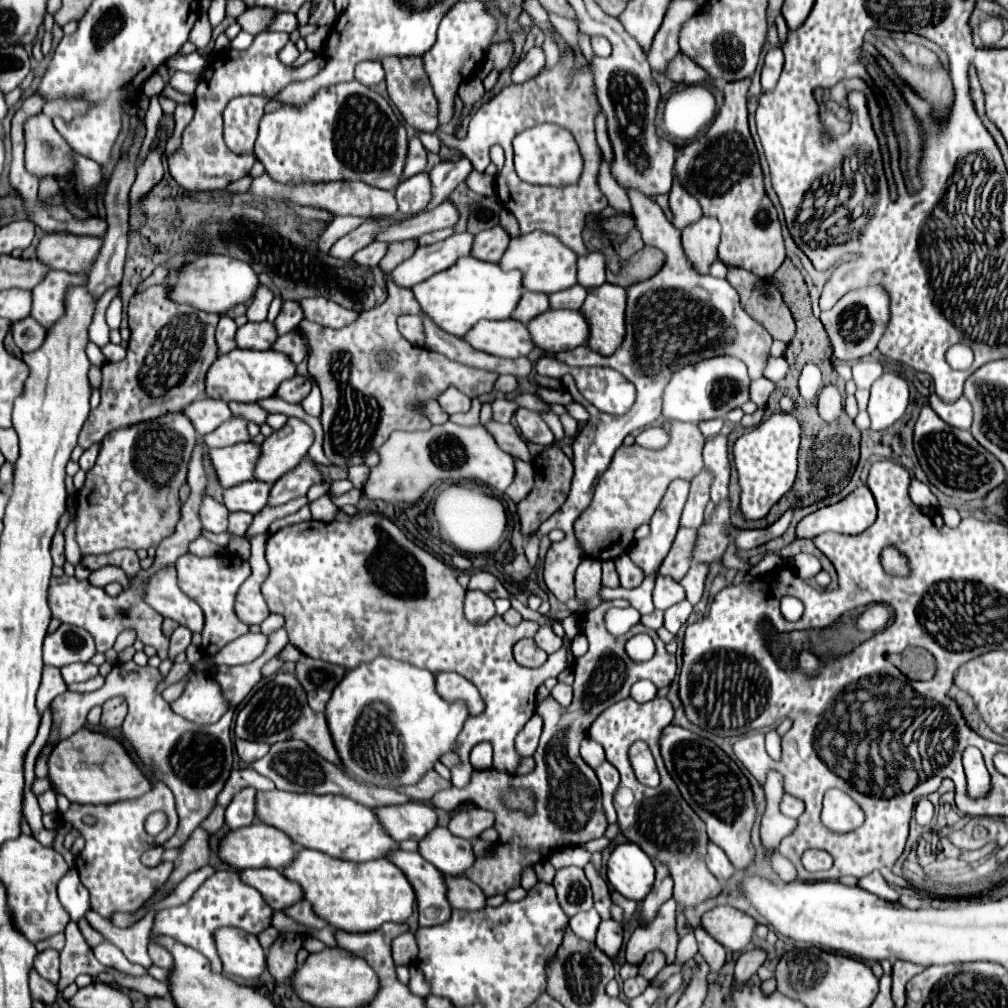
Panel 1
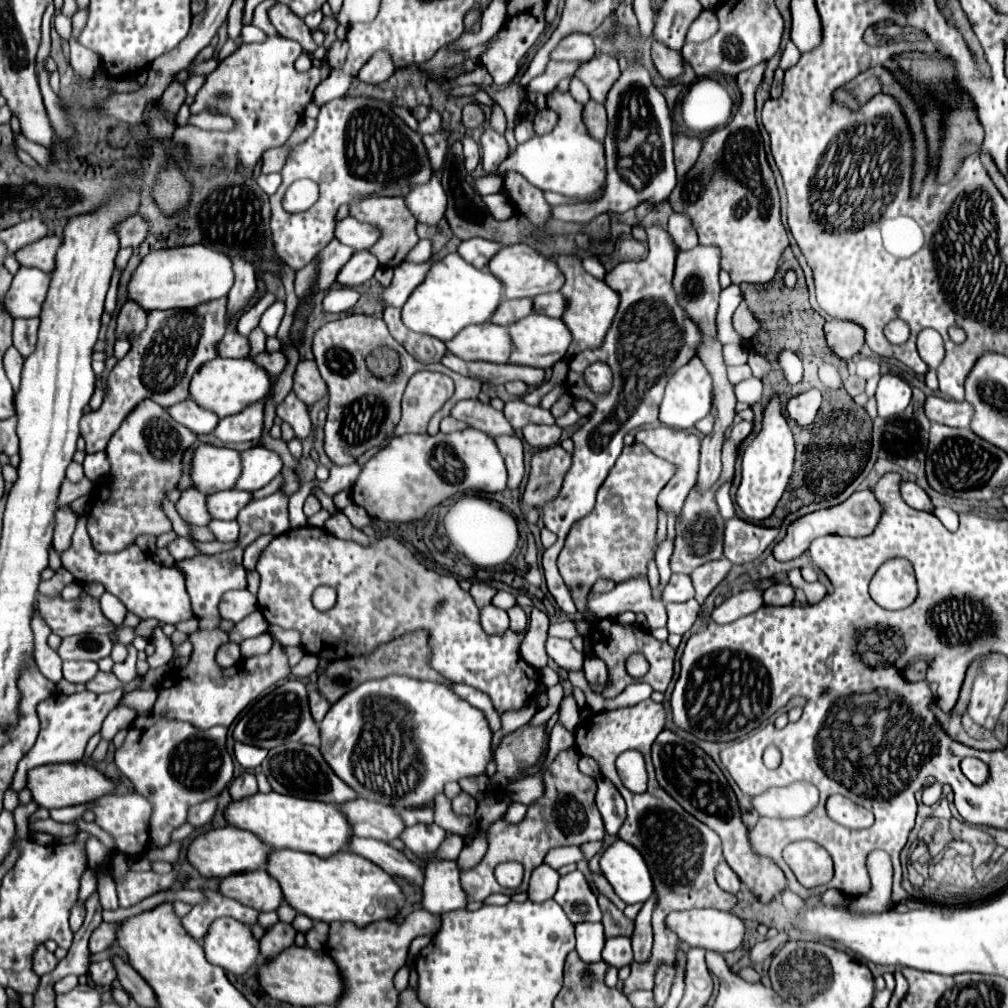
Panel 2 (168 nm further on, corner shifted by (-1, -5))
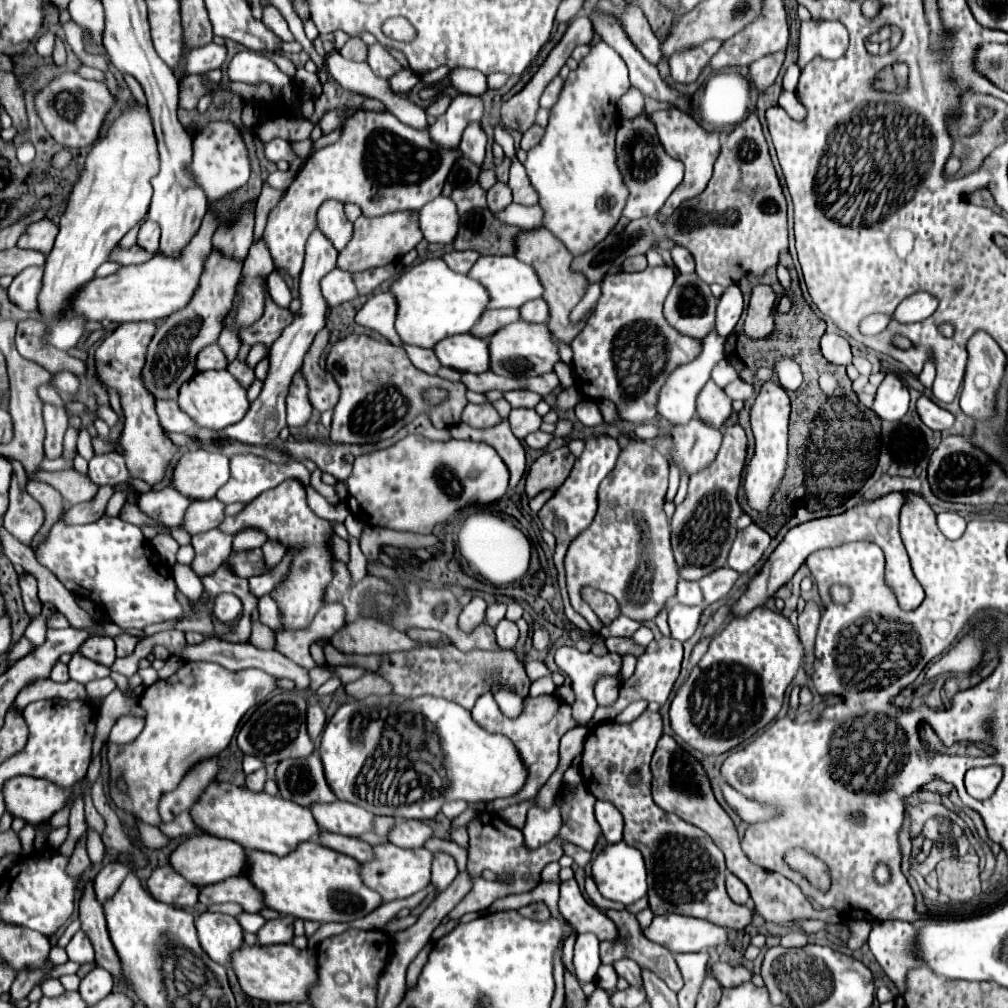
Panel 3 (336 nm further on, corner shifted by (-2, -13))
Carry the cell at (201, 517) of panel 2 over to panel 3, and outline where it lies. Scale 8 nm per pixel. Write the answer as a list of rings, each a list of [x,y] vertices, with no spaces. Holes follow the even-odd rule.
[[[172,486],[138,496],[138,506],[142,508],[142,512],[146,512],[154,520],[164,522],[166,526],[182,526],[190,502],[192,500],[188,500]]]

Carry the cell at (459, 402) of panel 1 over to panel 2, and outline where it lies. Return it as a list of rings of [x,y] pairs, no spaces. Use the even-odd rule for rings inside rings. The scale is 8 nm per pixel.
[[[477,398],[457,402],[455,408],[451,410],[451,416],[489,434],[491,438],[501,436],[501,434],[513,434],[513,428],[503,416],[503,412],[495,410],[491,404],[479,402]]]

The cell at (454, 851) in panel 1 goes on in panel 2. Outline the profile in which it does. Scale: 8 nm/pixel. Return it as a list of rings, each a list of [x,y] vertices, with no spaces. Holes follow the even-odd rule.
[[[415,824],[405,828],[401,840],[413,854],[425,856],[439,848],[439,844],[445,840],[445,830],[437,824]]]

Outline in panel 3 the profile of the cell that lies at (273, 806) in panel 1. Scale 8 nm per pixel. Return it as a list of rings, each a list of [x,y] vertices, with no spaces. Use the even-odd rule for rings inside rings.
[[[210,784],[190,812],[194,812],[194,820],[198,820],[198,826],[204,832],[234,840],[246,850],[262,850],[278,856],[290,854],[302,842],[316,840],[322,832],[310,808],[282,800],[280,796],[270,796],[266,792],[250,792],[234,784]]]

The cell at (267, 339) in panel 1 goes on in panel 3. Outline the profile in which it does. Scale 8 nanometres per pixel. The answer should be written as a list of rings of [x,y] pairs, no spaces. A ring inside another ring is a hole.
[[[210,344],[206,346],[200,354],[198,354],[198,370],[224,370],[228,366],[226,354],[222,352],[222,348],[218,344]]]

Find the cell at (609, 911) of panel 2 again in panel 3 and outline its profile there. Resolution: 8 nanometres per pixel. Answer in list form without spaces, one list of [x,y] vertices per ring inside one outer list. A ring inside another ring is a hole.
[[[606,910],[606,916],[616,924],[616,928],[618,928],[618,938],[616,938],[616,940],[600,942],[600,958],[602,958],[602,964],[612,964],[612,962],[618,960],[618,958],[632,958],[634,962],[638,962],[638,964],[644,966],[644,968],[650,968],[658,978],[662,978],[670,990],[680,992],[680,988],[684,986],[684,980],[682,980],[680,968],[678,968],[674,956],[672,956],[664,946],[654,944],[654,942],[650,942],[650,940],[644,936],[644,932],[642,932],[640,926],[638,926],[636,916],[630,914],[628,910],[622,910],[622,912]]]

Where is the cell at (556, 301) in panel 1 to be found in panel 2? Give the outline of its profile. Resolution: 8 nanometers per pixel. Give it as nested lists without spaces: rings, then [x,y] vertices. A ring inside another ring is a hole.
[[[551,292],[551,294],[541,294],[533,298],[533,312],[537,314],[545,314],[551,318],[561,318],[565,310],[565,298],[559,292]]]

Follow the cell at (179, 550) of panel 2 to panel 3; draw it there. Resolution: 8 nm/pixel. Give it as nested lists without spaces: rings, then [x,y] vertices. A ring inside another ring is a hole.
[[[158,534],[158,536],[154,536],[150,540],[150,544],[170,566],[176,562],[176,552],[178,552],[180,546],[178,546],[178,542],[170,534]]]

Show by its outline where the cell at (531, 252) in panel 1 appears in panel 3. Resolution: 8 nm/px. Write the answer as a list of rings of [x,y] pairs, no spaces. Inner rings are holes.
[[[480,256],[468,274],[488,290],[488,308],[520,308],[522,304],[542,298],[544,294],[544,284],[540,282],[536,270],[520,262],[516,256]]]

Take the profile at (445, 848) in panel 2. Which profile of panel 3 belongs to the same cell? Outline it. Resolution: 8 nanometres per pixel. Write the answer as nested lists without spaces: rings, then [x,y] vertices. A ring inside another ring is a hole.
[[[382,844],[382,846],[374,846],[374,852],[378,852],[378,860],[374,860],[374,864],[362,866],[362,880],[366,880],[366,886],[374,888],[384,898],[384,902],[396,898],[408,898],[424,890],[426,884],[430,884],[430,866],[434,854],[428,852],[426,848],[418,848],[418,852],[410,852],[394,844]]]

